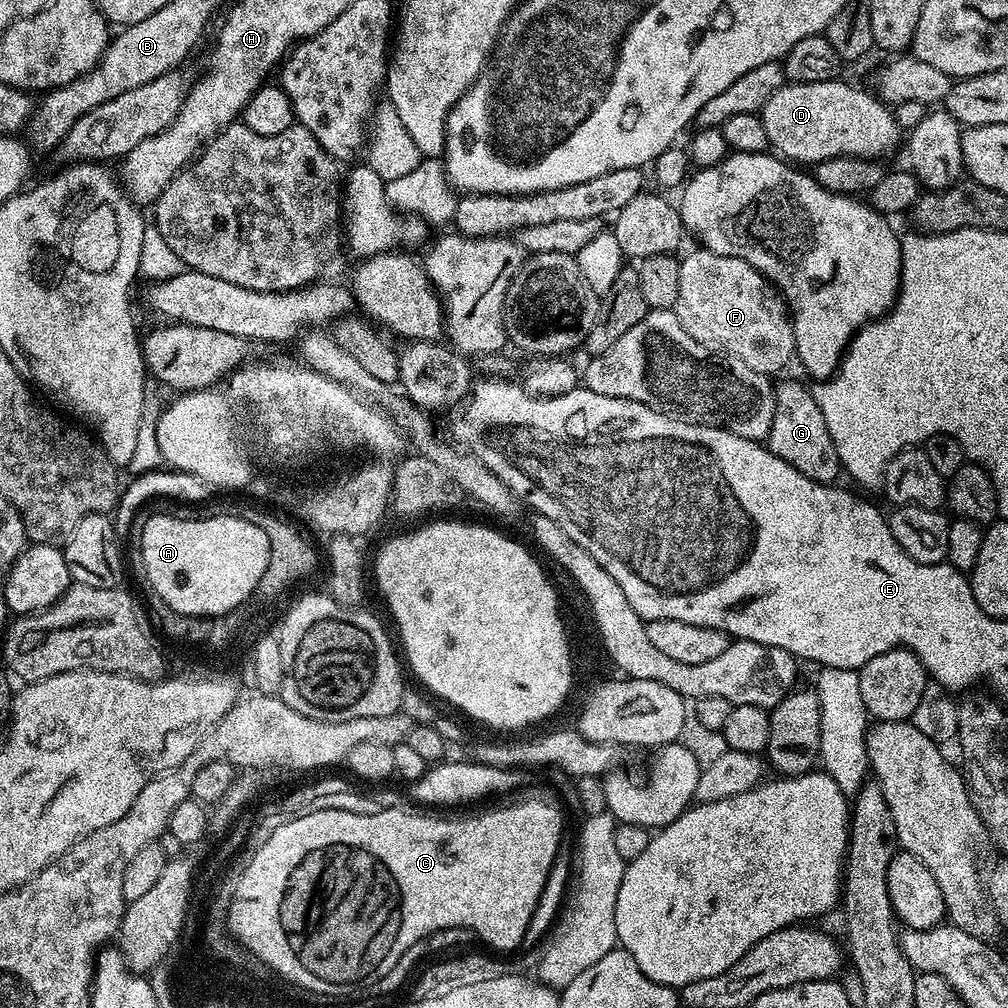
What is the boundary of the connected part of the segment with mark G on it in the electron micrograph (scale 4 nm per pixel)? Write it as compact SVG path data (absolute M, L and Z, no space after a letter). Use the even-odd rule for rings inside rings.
M784 380L775 385L775 390L774 422L766 447L782 458L782 462L790 462L794 470L806 474L806 478L819 484L832 484L835 476L842 472L840 459L834 450L834 438L830 438L830 430L826 430L826 418L822 418L822 410L818 402L814 402L811 387L796 380Z

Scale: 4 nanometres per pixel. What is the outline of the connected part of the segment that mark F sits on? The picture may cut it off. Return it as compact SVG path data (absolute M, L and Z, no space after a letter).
M703 246L696 247L688 257L680 260L678 298L674 309L678 322L682 322L686 334L690 334L690 338L700 344L707 344L709 348L734 358L742 358L742 362L746 362L750 370L769 378L775 377L775 372L780 372L788 363L793 363L796 355L792 317L784 297L763 272L750 266L750 262L714 254Z

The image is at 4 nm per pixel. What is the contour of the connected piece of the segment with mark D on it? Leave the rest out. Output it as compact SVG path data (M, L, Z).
M844 78L826 82L810 82L809 84L785 82L782 90L778 90L778 94L774 94L774 98L770 98L770 102L766 102L766 106L758 115L760 121L764 123L769 145L783 159L795 162L797 165L821 164L826 158L838 158L839 156L885 158L884 156L890 155L899 144L901 147L902 130L896 121L895 111L879 96L871 91L868 92L847 84Z

